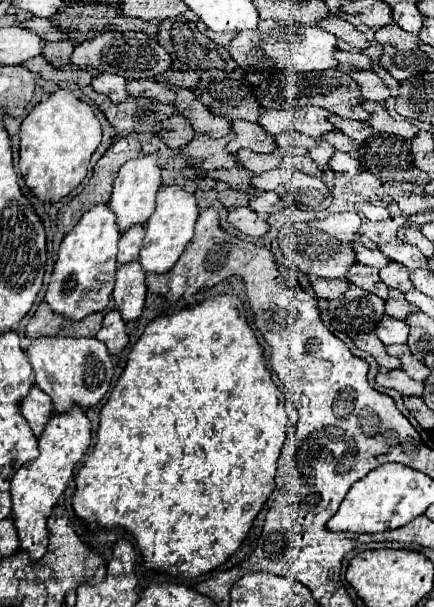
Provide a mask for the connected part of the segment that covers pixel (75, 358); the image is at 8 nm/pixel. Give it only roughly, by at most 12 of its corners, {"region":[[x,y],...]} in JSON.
{"region":[[34,336],[26,350],[56,412],[98,404],[112,360],[98,338]]}

